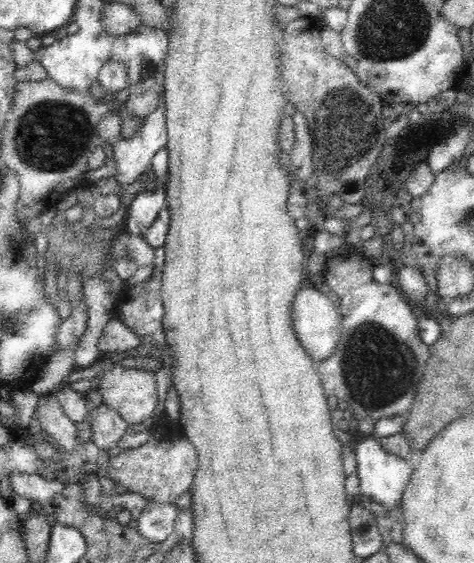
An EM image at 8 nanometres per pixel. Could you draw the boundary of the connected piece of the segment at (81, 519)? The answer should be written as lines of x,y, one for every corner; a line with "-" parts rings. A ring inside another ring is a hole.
80,483
65,485
51,503
53,516
59,524
78,527
87,522
87,508
83,506

